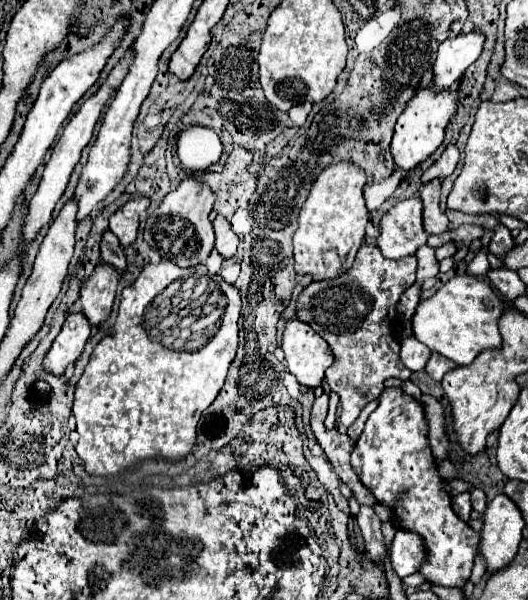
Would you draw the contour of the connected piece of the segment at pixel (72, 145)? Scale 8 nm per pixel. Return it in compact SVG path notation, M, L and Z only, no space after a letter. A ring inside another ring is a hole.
M131 46L131 48L125 52L125 56L123 56L123 58L115 64L115 68L109 72L109 76L103 80L103 84L97 88L97 92L95 92L89 100L85 100L85 102L79 106L79 110L71 116L69 124L65 126L63 136L61 136L61 138L59 138L59 142L55 144L53 154L51 154L51 160L49 160L49 162L47 162L47 166L45 166L41 186L39 186L37 194L35 194L35 196L31 198L31 202L29 202L29 214L27 214L27 218L25 218L25 228L23 228L23 238L25 238L25 242L33 240L33 238L35 238L35 234L41 230L41 226L43 226L43 224L47 224L47 222L51 220L51 212L53 212L53 208L55 208L55 204L57 204L59 196L65 192L67 182L69 182L69 176L71 176L71 172L73 172L75 164L79 162L83 148L85 148L85 146L89 144L89 140L93 138L93 130L95 130L97 120L101 118L101 110L105 108L105 104L109 104L111 96L113 96L113 94L115 94L115 90L119 88L119 82L123 82L123 78L125 78L125 74L127 74L127 70L131 68L133 58L135 58L135 50L133 50L133 46Z

